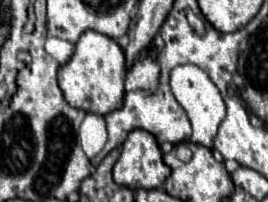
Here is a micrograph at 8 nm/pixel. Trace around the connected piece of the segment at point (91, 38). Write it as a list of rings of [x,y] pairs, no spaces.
[[[85,31],[79,37],[75,53],[69,59],[69,63],[59,69],[59,87],[69,105],[83,109],[87,113],[107,115],[113,109],[123,107],[125,75],[127,75],[125,55],[123,49],[115,43],[115,39],[101,35],[97,31]]]

